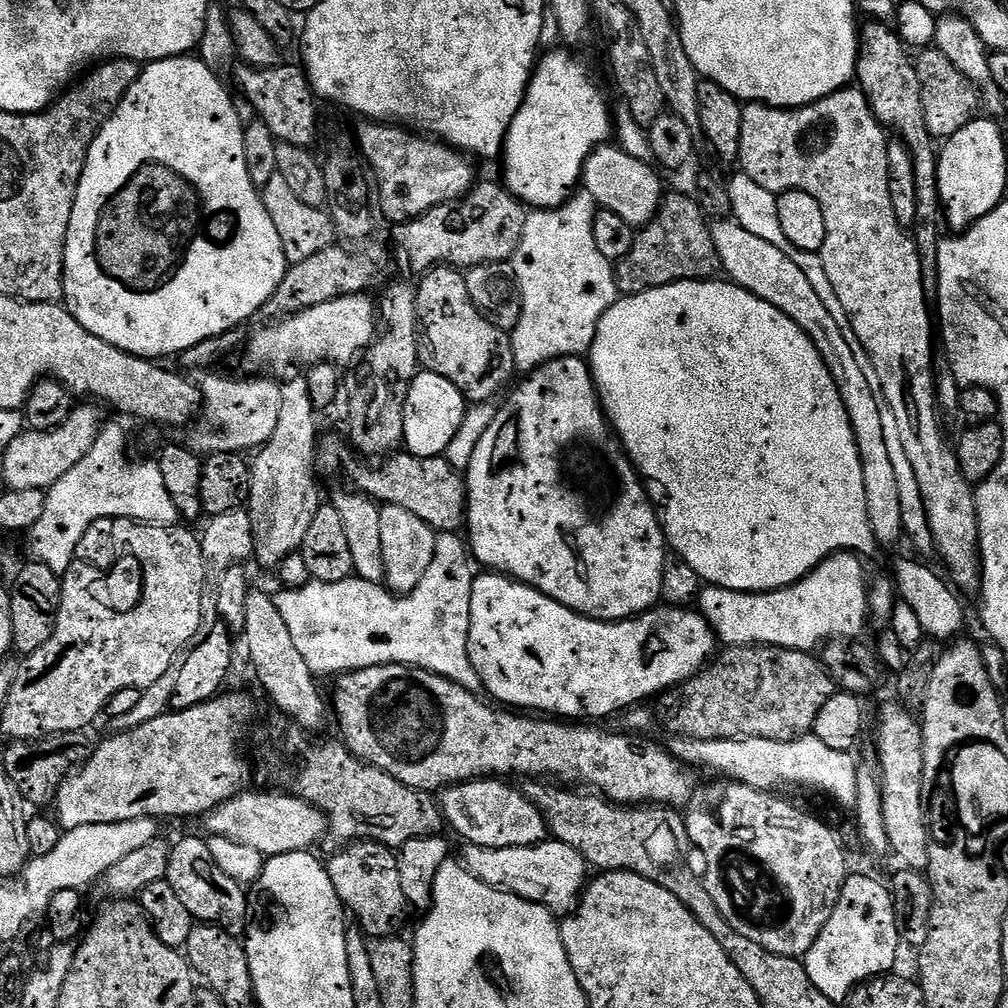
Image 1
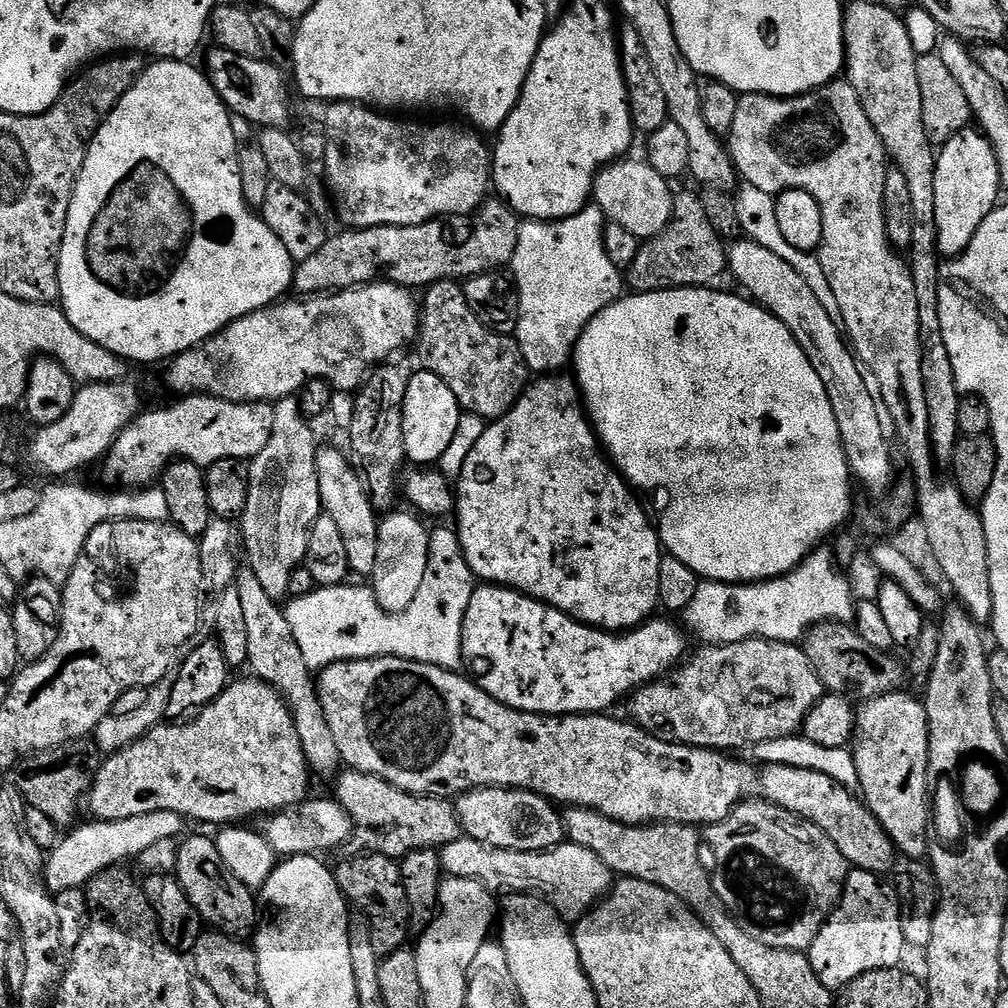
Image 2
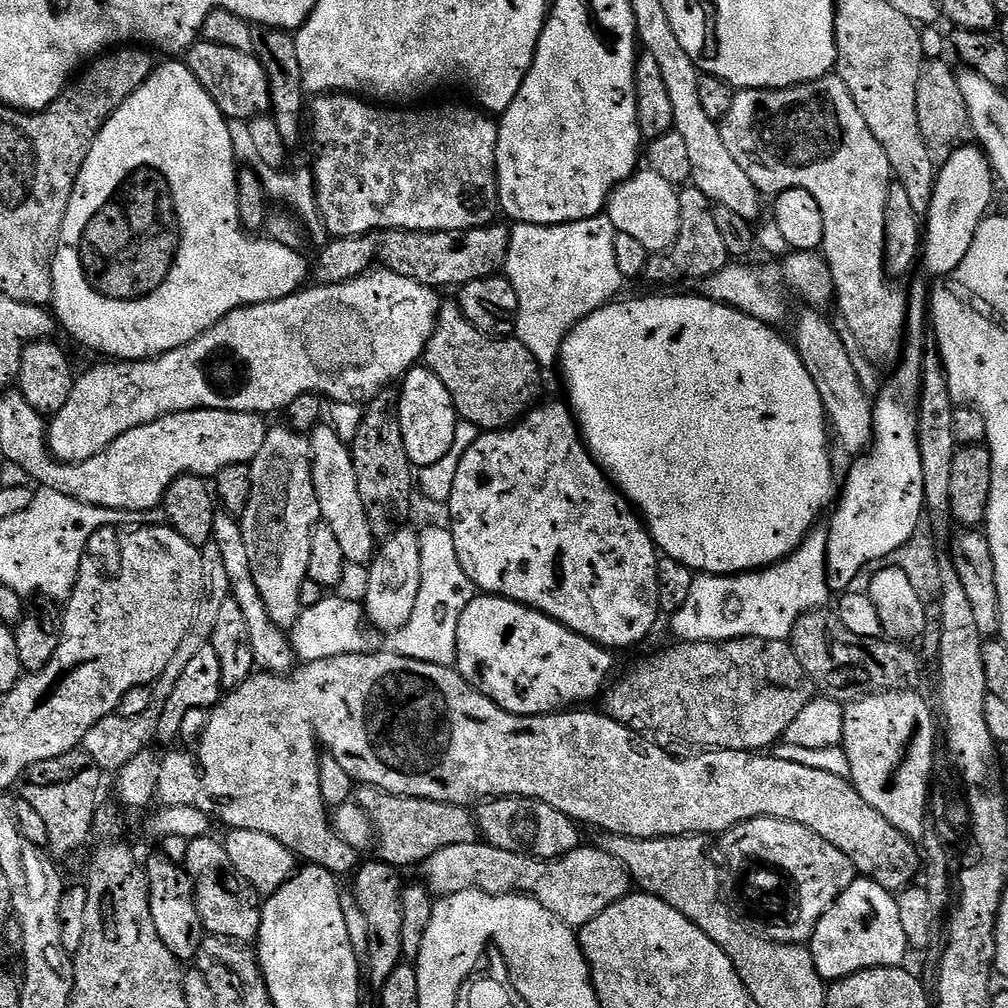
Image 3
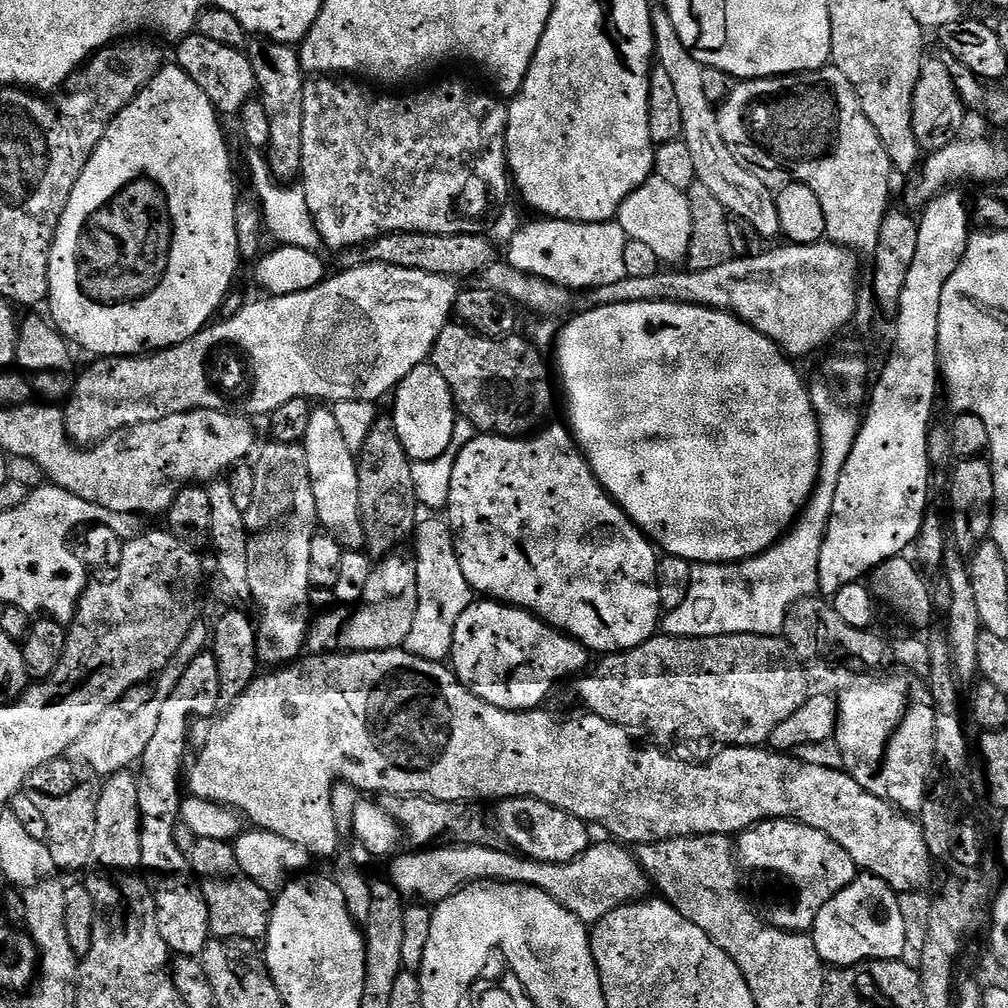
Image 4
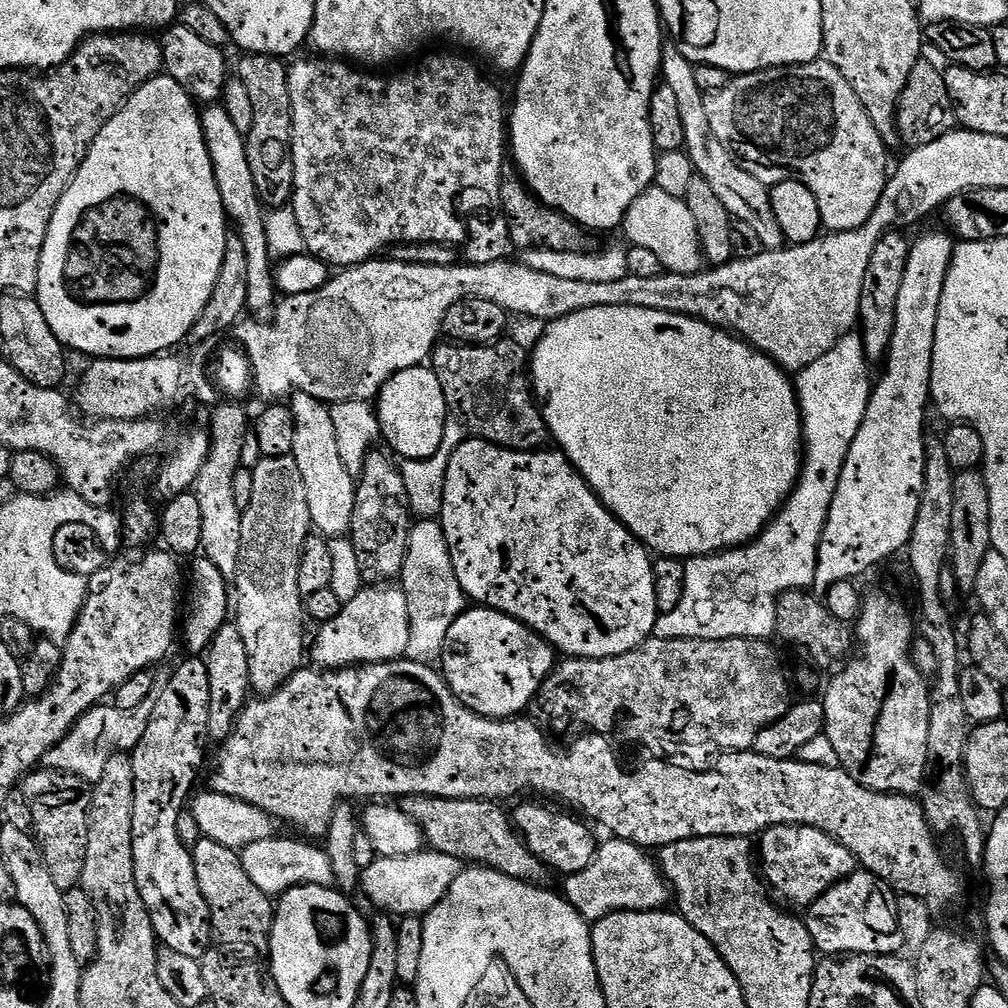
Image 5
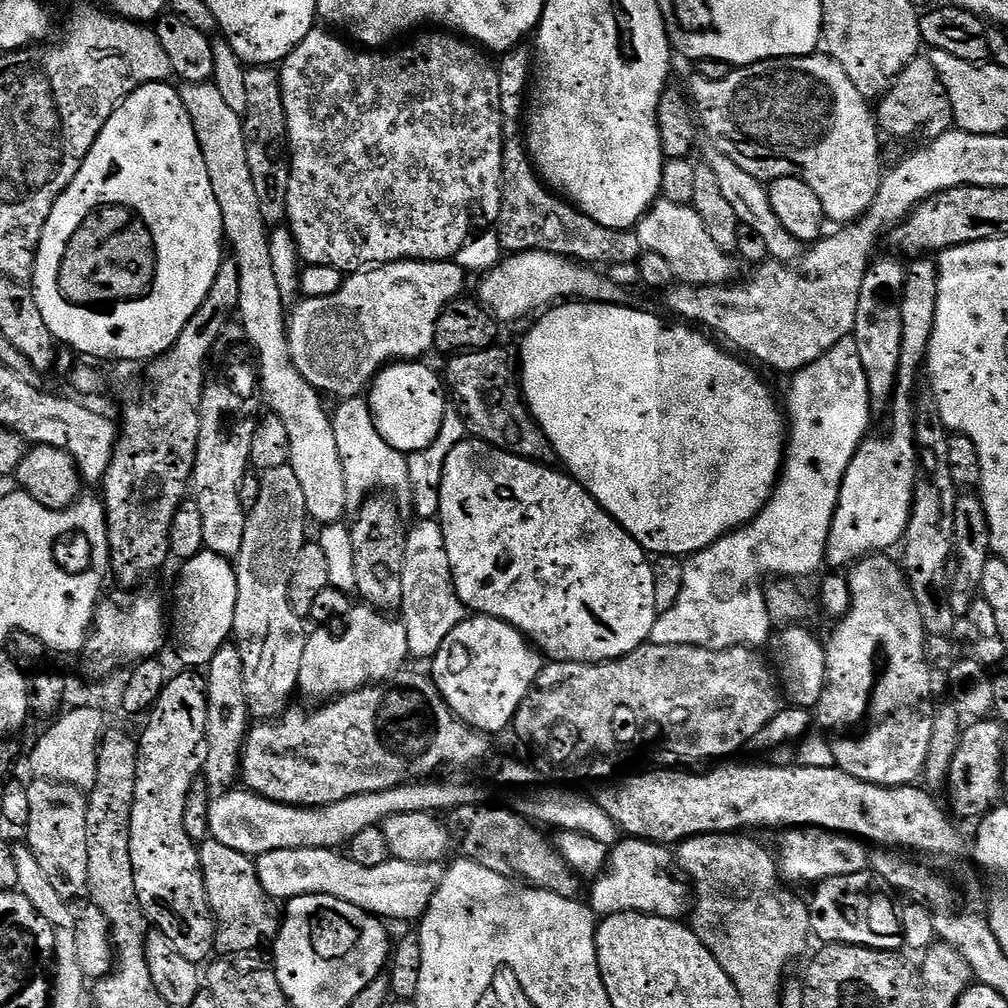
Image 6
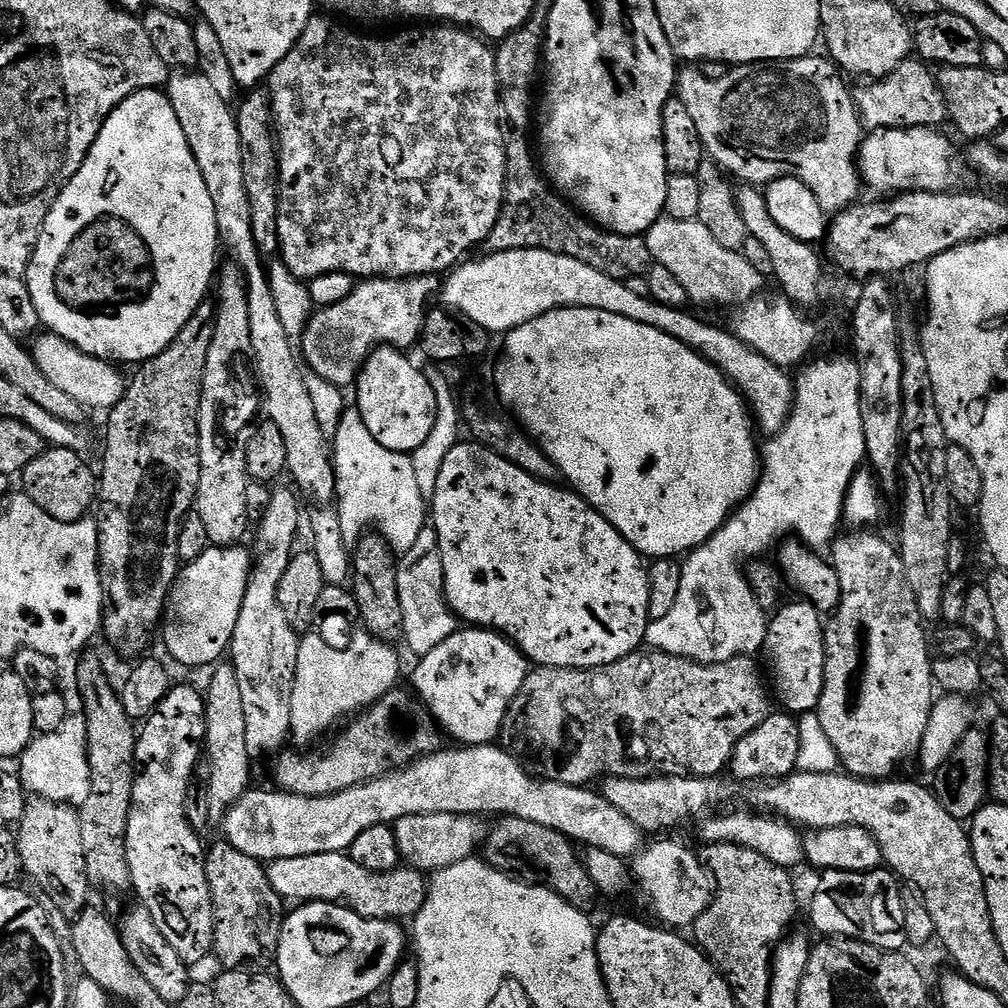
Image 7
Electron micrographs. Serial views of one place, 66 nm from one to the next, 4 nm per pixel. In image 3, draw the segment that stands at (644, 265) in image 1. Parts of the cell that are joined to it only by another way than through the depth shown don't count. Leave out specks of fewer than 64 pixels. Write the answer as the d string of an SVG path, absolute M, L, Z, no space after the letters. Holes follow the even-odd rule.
M684 186L680 193L680 229L678 238L672 243L665 256L652 254L648 257L648 265L644 271L647 279L656 284L668 284L671 280L693 280L699 282L708 276L718 274L730 263L730 257L725 247L725 239L721 237L714 222L714 205L712 201L694 186Z

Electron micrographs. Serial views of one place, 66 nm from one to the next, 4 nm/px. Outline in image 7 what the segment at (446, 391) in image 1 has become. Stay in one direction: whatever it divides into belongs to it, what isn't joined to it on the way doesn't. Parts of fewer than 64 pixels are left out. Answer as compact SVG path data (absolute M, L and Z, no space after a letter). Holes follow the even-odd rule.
M391 346L378 348L368 355L354 385L354 407L362 414L366 430L370 430L386 450L410 454L426 442L427 435L434 428L436 395L424 368L404 356L407 355L401 349Z

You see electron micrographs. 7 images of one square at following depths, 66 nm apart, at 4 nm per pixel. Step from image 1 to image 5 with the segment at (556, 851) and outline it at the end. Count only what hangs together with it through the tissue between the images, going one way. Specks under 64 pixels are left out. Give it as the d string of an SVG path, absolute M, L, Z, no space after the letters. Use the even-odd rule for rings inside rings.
M608 838L596 850L590 866L576 876L563 881L562 895L582 914L582 918L595 922L615 912L655 912L669 903L670 889L659 863L652 860L645 849L625 840ZM425 850L406 858L377 858L372 865L366 866L360 873L359 891L368 895L376 910L383 910L396 918L405 916L423 917L450 890L454 878L462 871L462 861L450 854Z

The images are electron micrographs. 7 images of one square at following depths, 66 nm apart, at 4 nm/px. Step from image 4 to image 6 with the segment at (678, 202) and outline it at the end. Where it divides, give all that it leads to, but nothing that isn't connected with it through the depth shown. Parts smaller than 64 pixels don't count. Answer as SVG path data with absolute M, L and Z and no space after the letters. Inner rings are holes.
M663 198L657 200L634 231L644 252L659 254L666 258L666 262L670 262L670 270L674 270L679 283L727 285L733 279L731 276L736 272L737 261L723 252L714 238L710 238L710 233L706 231L706 226L702 226L702 218L698 218L696 209L687 204L675 204Z

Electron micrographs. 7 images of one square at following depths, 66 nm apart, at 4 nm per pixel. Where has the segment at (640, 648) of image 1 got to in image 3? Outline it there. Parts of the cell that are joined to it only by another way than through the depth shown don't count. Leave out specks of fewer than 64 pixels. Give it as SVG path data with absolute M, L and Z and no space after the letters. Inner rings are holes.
M487 594L473 595L471 602L462 610L462 618L458 618L458 642L456 643L456 662L455 669L460 676L473 688L486 694L495 704L502 706L507 712L513 712L519 716L543 716L545 714L555 713L557 710L567 709L569 706L576 706L579 700L592 700L605 691L609 683L612 672L613 653L593 640L587 640L582 634L562 626L557 620L552 620L545 614L539 612L536 608L527 608L525 604L519 604L517 600L507 600L504 596L489 596Z

